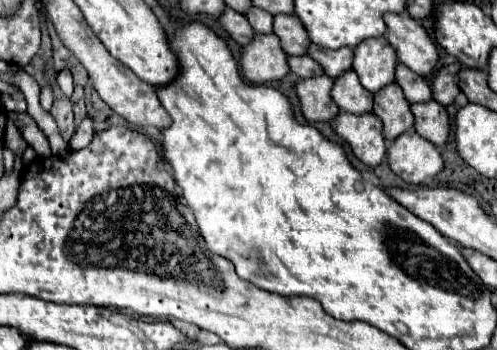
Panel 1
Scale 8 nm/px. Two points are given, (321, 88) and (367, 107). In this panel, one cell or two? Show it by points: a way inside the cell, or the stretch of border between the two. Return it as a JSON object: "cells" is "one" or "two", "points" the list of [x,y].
{"cells":"two","points":[[335,79],[335,83],[331,94],[332,99],[335,101],[335,104],[337,104],[337,106],[340,108],[340,111]]}

